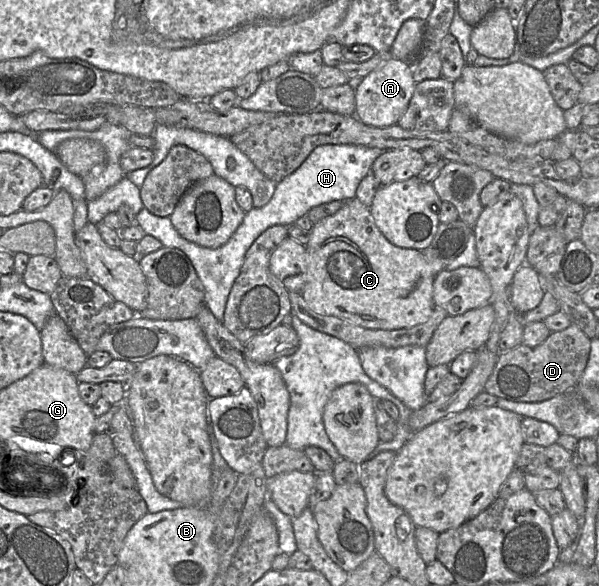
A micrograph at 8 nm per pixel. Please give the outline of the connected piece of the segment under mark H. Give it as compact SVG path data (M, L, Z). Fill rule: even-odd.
M327 144L316 147L298 169L277 184L276 190L269 203L261 208L253 207L250 211L246 212L242 223L230 239L225 244L215 249L200 246L183 238L174 228L170 217L156 216L145 207L139 211L135 216L135 219L137 224L147 235L151 235L158 239L164 247L178 248L187 255L205 288L205 305L209 308L215 318L221 322L224 317L229 293L234 281L240 273L241 267L244 263L245 254L253 242L265 230L272 226L291 226L295 224L299 218L307 216L308 212L316 206L335 200L344 203L345 201L354 198L360 182L364 177L371 173L372 164L384 151L386 150L358 145Z

